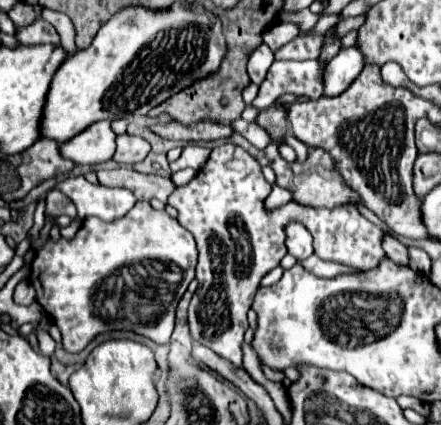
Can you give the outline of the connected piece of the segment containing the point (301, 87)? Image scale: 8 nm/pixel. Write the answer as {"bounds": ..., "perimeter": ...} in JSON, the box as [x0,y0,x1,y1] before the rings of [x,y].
{"bounds":[252,60,322,110],"perimeter":[[[318,60],[274,62],[252,106],[258,110],[264,110],[282,94],[298,94],[298,96],[308,96],[312,100],[320,98],[322,96],[322,72],[318,66]]]}

